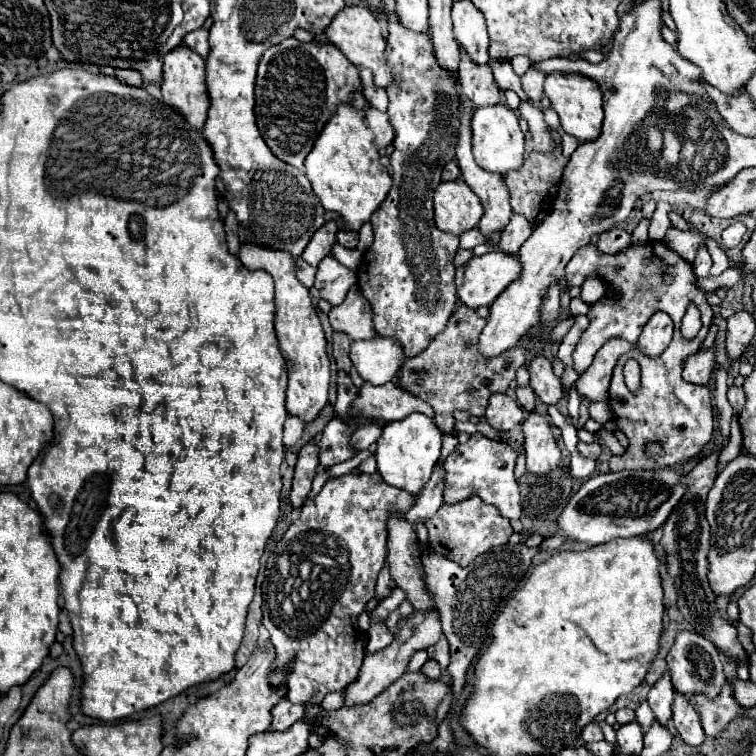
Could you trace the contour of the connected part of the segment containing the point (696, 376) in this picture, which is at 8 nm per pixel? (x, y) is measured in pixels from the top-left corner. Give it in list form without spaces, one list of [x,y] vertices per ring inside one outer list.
[[[712,346],[708,350],[700,350],[694,356],[688,356],[684,360],[682,378],[692,384],[708,384],[714,368],[716,368],[716,348]]]

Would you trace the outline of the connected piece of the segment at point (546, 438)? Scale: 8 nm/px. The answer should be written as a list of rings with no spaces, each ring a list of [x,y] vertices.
[[[530,414],[524,420],[524,452],[526,452],[526,470],[536,476],[546,476],[560,466],[560,448],[550,430],[550,424],[538,416]]]

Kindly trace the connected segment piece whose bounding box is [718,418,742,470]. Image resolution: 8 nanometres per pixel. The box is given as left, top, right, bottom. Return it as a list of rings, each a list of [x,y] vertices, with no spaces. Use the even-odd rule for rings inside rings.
[[[732,418],[732,424],[730,424],[730,440],[728,440],[728,444],[724,446],[724,450],[720,452],[720,458],[718,458],[718,470],[722,470],[724,464],[730,462],[732,458],[736,458],[740,452],[742,452],[742,432],[740,432],[738,420]]]

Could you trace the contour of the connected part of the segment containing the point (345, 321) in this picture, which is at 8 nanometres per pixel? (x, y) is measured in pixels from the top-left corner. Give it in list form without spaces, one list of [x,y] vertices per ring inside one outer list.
[[[358,286],[350,288],[344,302],[328,312],[328,318],[334,332],[344,332],[352,340],[366,340],[366,338],[376,336],[372,328],[370,302],[362,296]]]

